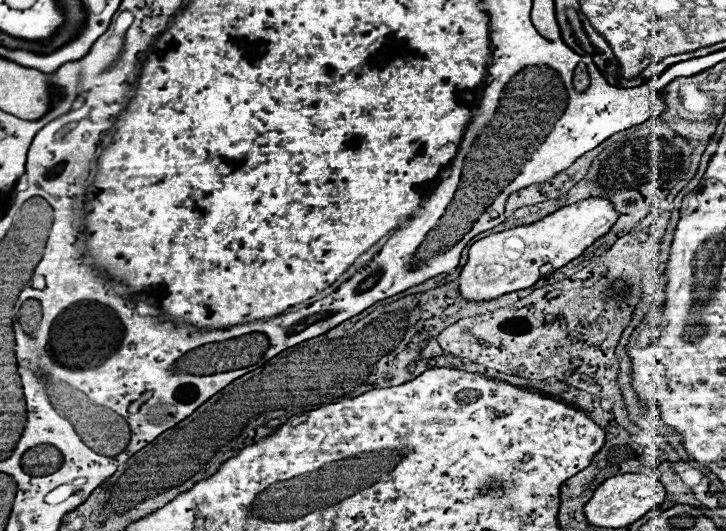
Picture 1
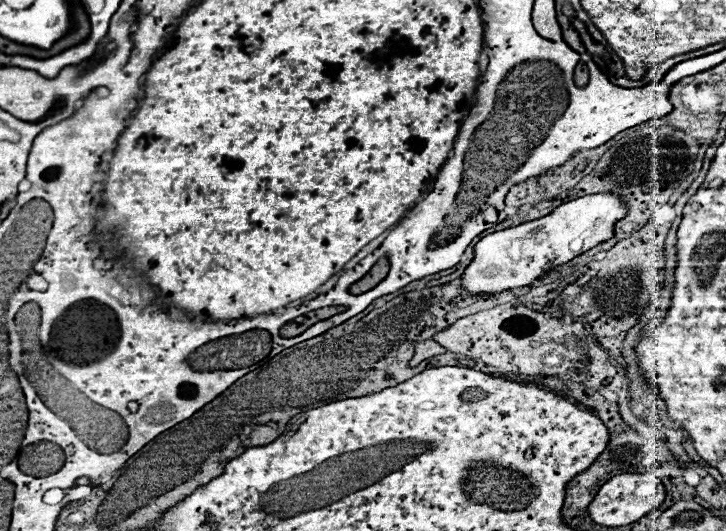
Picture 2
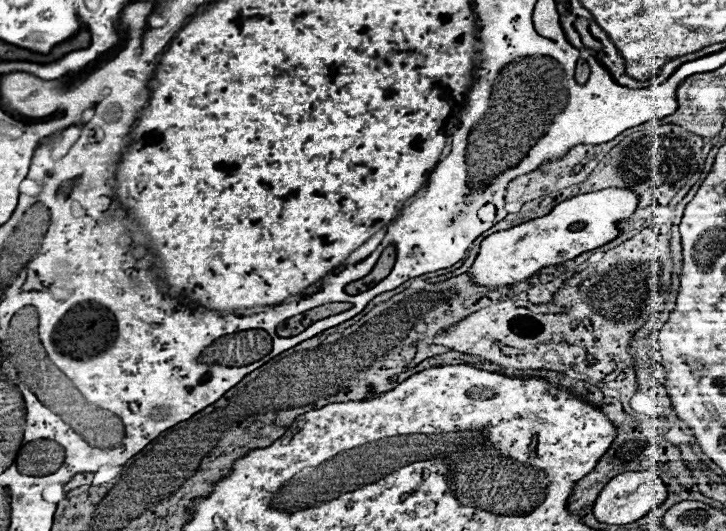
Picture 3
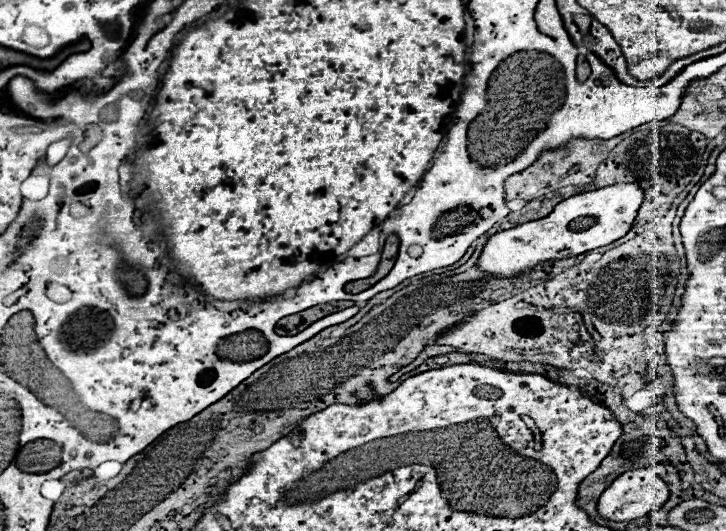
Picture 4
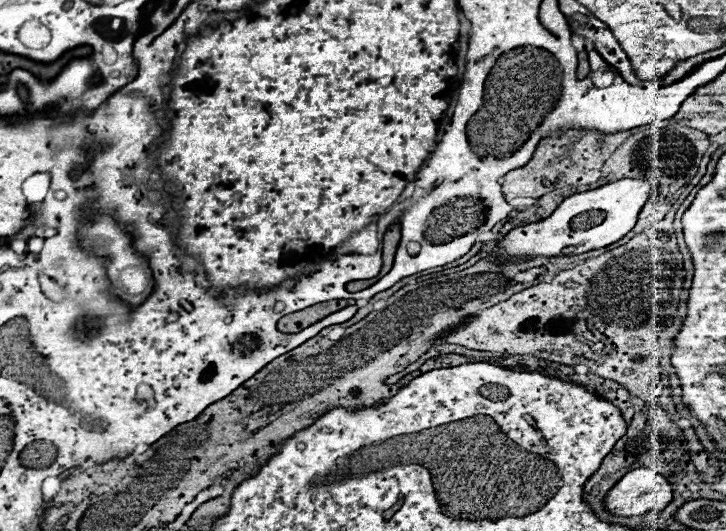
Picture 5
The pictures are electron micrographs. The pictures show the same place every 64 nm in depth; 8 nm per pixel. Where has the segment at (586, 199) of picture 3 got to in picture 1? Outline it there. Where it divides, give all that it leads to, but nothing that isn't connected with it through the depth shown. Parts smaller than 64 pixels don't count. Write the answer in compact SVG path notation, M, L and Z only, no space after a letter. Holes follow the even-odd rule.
M586 198L574 204L562 206L546 218L516 226L498 234L490 234L470 246L470 256L460 274L460 294L466 300L492 300L508 292L524 290L544 278L544 266L550 264L552 272L564 264L578 258L586 248L590 248L598 238L606 236L618 212L608 198Z

